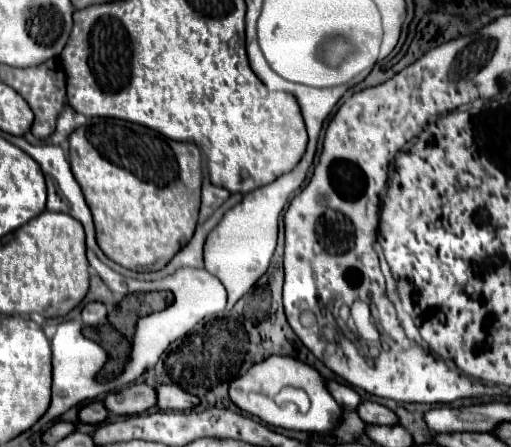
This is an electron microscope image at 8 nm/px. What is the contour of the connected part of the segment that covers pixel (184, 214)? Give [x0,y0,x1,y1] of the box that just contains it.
[68,118,202,270]

